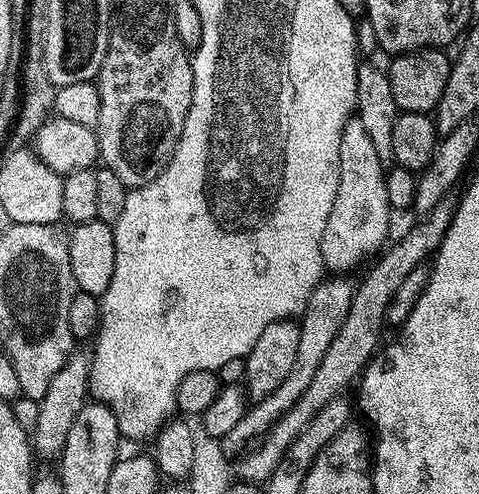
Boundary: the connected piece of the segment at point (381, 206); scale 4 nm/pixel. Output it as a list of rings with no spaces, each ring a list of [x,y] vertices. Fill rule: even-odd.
[[[349,118],[342,128],[342,144],[338,144],[338,192],[320,241],[325,271],[347,275],[352,272],[348,270],[354,269],[363,258],[371,259],[389,241],[388,221],[394,217],[394,211],[386,200],[385,173],[386,164],[378,160],[374,140],[370,140],[359,118]]]

